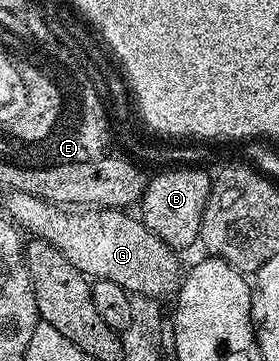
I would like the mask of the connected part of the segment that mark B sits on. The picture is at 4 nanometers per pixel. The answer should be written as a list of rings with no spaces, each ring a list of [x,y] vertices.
[[[174,165],[169,169],[159,170],[159,175],[151,174],[149,183],[140,200],[141,222],[173,249],[190,247],[199,242],[202,234],[202,218],[206,202],[210,196],[211,176],[205,175],[198,165]]]

